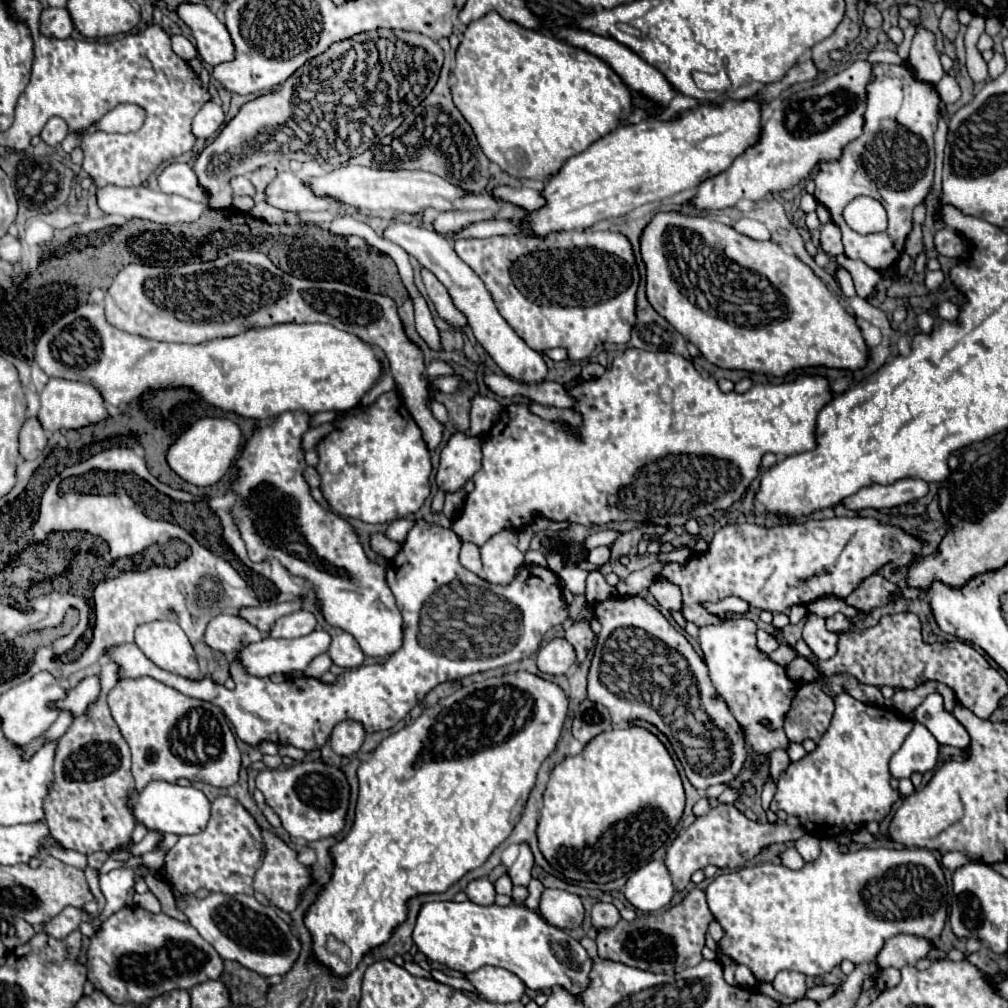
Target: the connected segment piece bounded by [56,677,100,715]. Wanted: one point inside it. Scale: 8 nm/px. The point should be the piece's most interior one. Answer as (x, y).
(86, 691)

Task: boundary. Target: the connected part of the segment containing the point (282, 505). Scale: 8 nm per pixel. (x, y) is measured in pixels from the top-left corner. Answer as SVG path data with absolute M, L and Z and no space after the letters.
M288 411L278 415L272 427L264 425L258 431L254 431L252 439L246 443L242 451L242 457L238 459L238 479L232 483L232 489L238 493L238 501L230 511L240 527L242 539L248 547L248 555L252 561L264 561L274 557L292 575L306 577L308 581L312 581L326 621L354 635L364 655L388 657L402 647L402 615L384 579L386 561L380 559L370 561L356 533L352 531L350 523L346 523L340 515L332 513L328 507L320 507L312 499L310 487L302 477L302 471L306 469L306 461L300 449L300 435L304 435L310 429L308 421L310 421L308 413Z

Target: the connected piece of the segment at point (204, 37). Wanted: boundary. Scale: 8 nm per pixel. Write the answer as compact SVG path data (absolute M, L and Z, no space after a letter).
M184 1L176 7L176 15L190 27L196 39L198 55L188 61L194 73L200 73L204 65L218 65L234 59L234 45L226 25L220 23L204 3Z

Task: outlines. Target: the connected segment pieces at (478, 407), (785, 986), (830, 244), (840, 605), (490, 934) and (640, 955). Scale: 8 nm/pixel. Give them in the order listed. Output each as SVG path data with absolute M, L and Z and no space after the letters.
M476 397L470 411L470 435L488 433L498 415L502 413L502 405L490 397Z
M780 971L772 981L774 989L790 999L798 999L806 995L806 975L798 971Z
M826 223L820 227L820 247L828 255L840 255L842 249L842 239L840 239L840 229L834 223Z
M818 597L818 601L810 601L810 605L806 605L806 609L818 617L830 617L834 613L842 613L848 619L852 619L858 613L854 607L846 605L846 601L840 597Z
M428 901L422 903L420 913L416 917L416 925L412 931L412 941L418 947L420 953L424 953L432 961L440 961L452 969L458 969L462 973L472 973L484 965L504 967L512 973L516 973L528 989L534 991L546 991L554 985L562 985L570 993L578 995L588 985L588 973L592 969L592 959L588 957L586 949L572 939L568 933L560 931L558 927L548 925L542 917L538 917L534 911L528 911L526 907L520 907L518 903L510 903L508 907L498 905L478 905L472 901Z
M694 887L678 905L668 907L664 913L642 913L638 915L634 921L624 921L620 919L618 925L610 927L610 929L600 929L596 935L596 945L598 945L598 955L602 959L610 959L610 961L618 961L630 967L638 967L644 971L654 971L654 973L666 973L666 975L674 975L684 967L694 967L702 961L702 947L704 947L704 937L708 931L708 923L714 919L714 915L710 913L708 905L706 905L706 895L702 889Z

